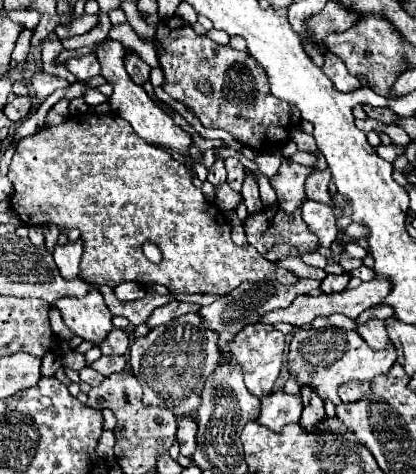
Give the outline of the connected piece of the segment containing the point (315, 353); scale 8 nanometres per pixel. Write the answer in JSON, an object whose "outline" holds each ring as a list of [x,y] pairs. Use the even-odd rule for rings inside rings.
{"outline":[[[327,326],[321,330],[297,328],[289,344],[289,372],[297,376],[301,386],[313,384],[317,394],[321,394],[323,400],[331,400],[333,404],[341,402],[337,394],[341,382],[347,380],[371,382],[373,376],[387,372],[395,364],[395,360],[397,360],[397,350],[393,342],[389,342],[383,350],[373,350],[355,330],[343,330],[335,326]]]}

